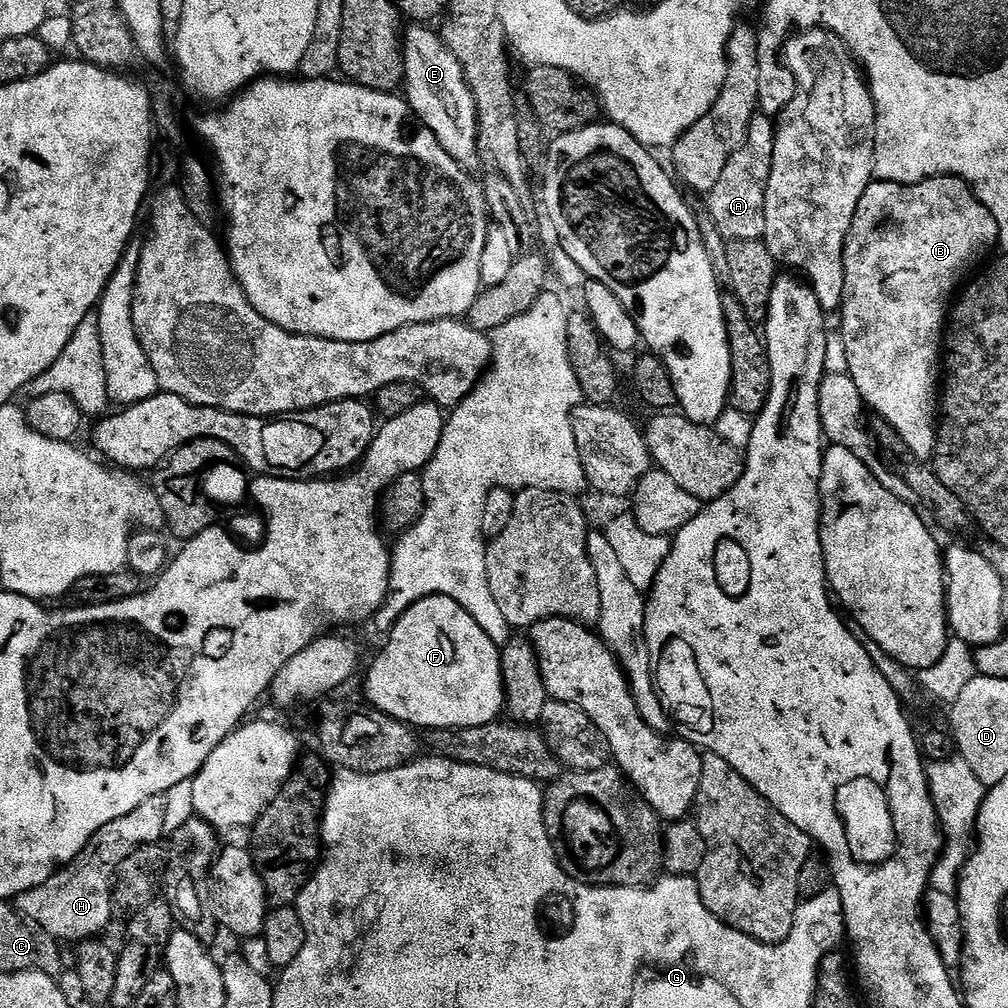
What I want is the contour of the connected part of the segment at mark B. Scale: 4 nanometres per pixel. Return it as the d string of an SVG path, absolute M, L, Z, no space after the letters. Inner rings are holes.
M929 176L928 179L918 182L917 184L895 184L889 180L876 180L866 190L866 194L863 195L863 200L859 203L859 208L856 211L856 217L852 223L852 229L848 235L847 244L844 247L844 273L846 274L846 286L844 287L844 303L842 305L842 313L844 312L844 329L842 329L842 335L846 342L846 358L848 359L847 373L852 376L855 385L858 386L858 391L860 391L861 398L864 400L865 405L867 405L872 412L873 410L876 411L877 414L881 416L879 419L883 421L883 423L890 425L893 430L896 431L899 443L901 445L905 444L905 446L916 455L913 457L915 457L917 461L931 461L936 454L936 437L938 435L938 380L936 384L936 368L938 372L938 361L942 356L942 341L946 336L946 321L950 316L950 305L953 303L954 297L957 295L958 289L961 287L960 275L963 274L964 268L970 267L971 264L979 258L980 252L986 251L991 244L995 245L999 239L1000 231L998 230L998 222L994 222L994 214L990 214L988 207L976 197L971 186L956 176Z

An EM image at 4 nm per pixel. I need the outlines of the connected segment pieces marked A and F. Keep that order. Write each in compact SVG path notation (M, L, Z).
M758 114L750 122L746 142L722 170L718 186L710 193L708 204L712 210L711 221L716 223L721 237L725 241L763 240L766 230L766 190L770 182L770 170L774 162L774 142L777 125L764 114Z
M427 596L387 633L384 649L376 656L368 681L364 684L367 703L403 724L427 730L459 730L470 726L495 724L506 708L504 679L500 665L500 648L489 638L486 630L468 613L467 607L449 596Z

